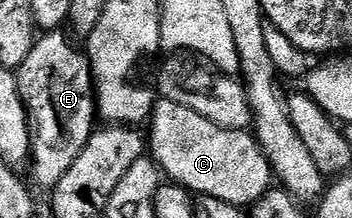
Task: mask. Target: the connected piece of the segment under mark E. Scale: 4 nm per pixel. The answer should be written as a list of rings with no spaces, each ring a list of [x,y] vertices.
[[[45,31],[34,40],[27,59],[16,69],[17,90],[25,111],[29,114],[29,139],[31,142],[31,166],[33,177],[45,188],[52,190],[53,186],[67,175],[67,167],[79,159],[79,151],[89,141],[95,131],[95,94],[93,92],[93,73],[89,70],[89,58],[81,53],[68,41],[61,31]]]

